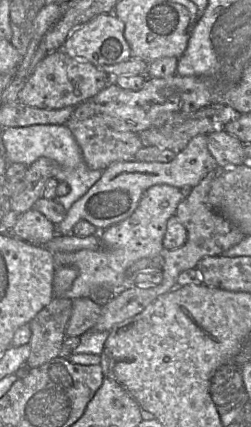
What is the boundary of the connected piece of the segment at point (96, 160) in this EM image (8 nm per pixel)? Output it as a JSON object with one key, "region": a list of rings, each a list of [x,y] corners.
{"region":[[[99,114],[84,120],[69,119],[65,125],[72,132],[82,150],[87,166],[92,170],[103,171],[114,162],[133,161],[136,153],[143,147],[139,134],[116,131]]]}

